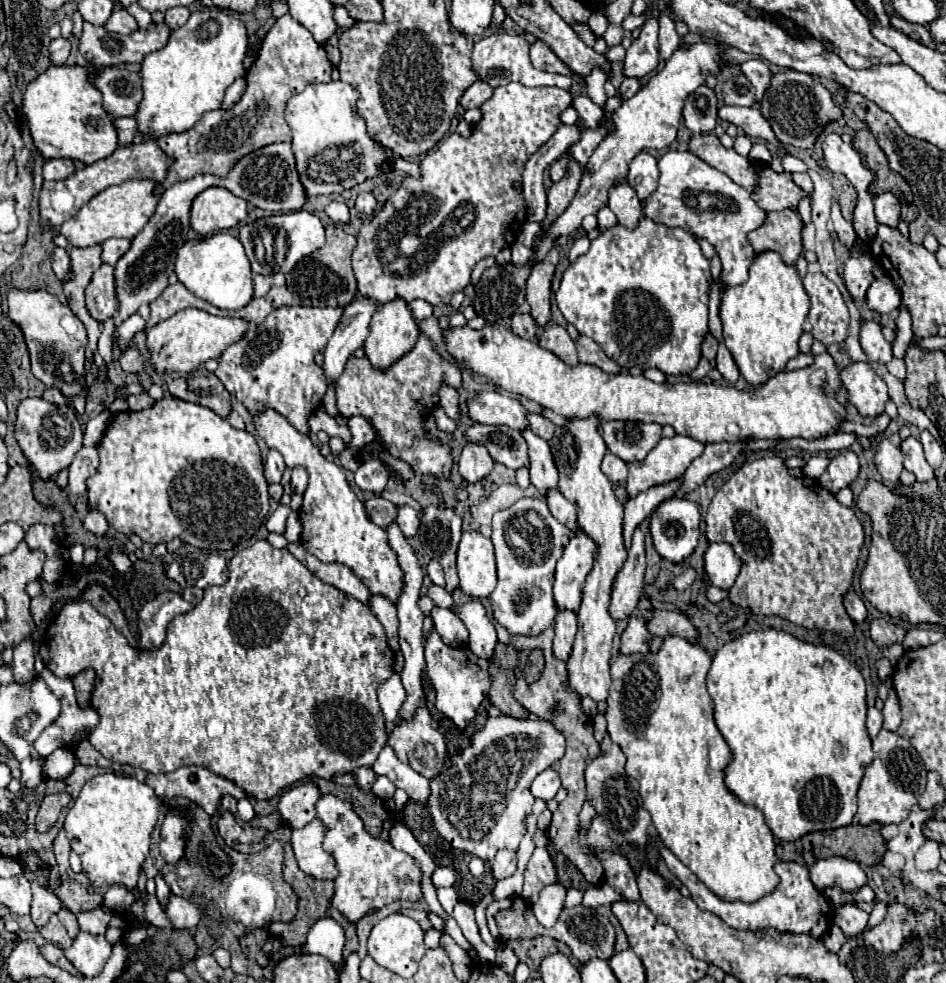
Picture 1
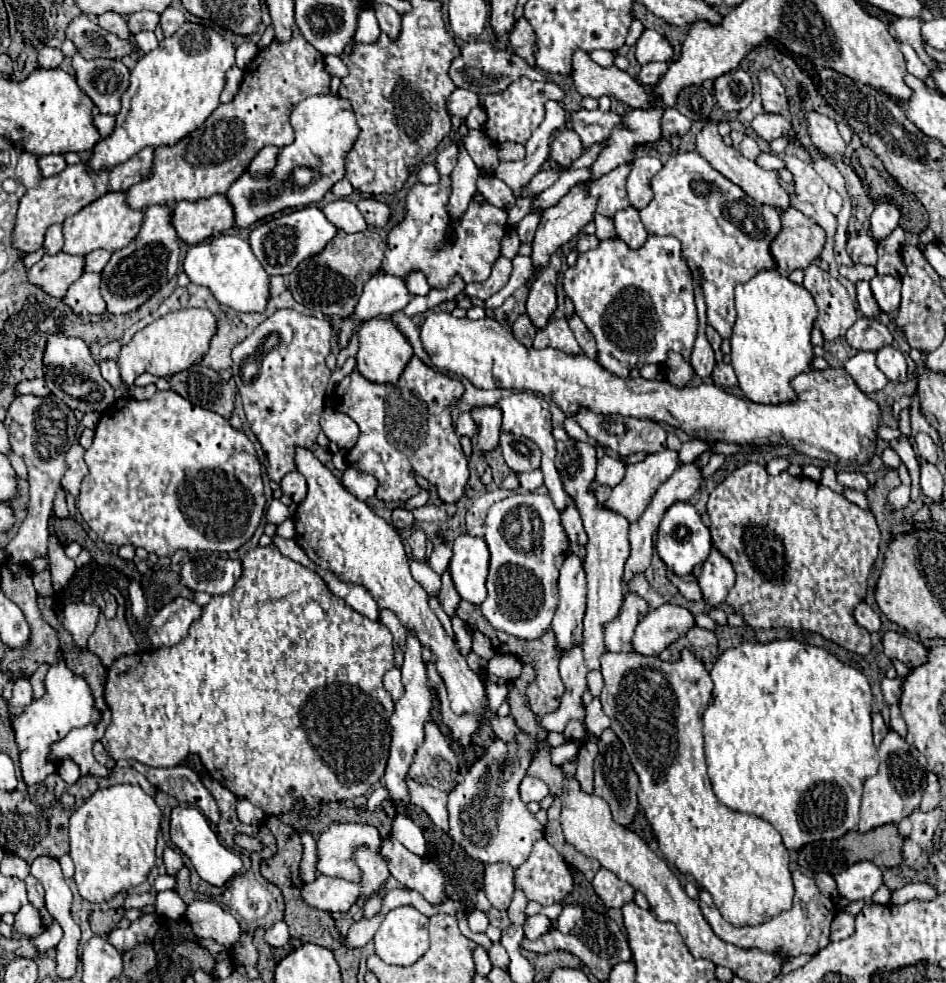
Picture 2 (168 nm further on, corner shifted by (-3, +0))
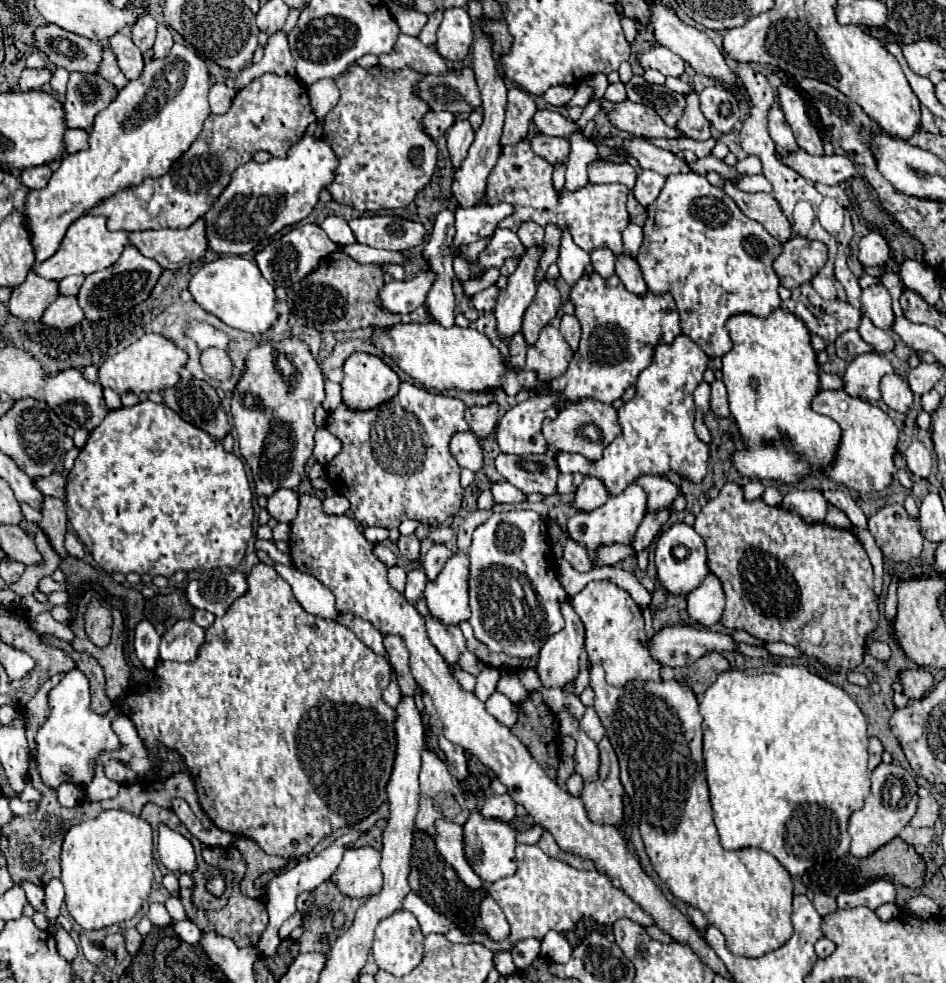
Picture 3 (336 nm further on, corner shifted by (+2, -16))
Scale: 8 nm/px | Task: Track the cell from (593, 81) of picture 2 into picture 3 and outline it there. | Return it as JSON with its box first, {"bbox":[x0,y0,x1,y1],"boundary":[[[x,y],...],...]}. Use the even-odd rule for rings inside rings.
{"bbox":[602,100,682,138],"boundary":[[[602,100],[602,108],[608,112],[610,122],[628,132],[628,134],[638,134],[646,138],[682,138],[682,132],[678,128],[668,126],[654,108],[648,108],[644,104],[636,102],[620,102],[620,104],[610,104],[608,100]]]}

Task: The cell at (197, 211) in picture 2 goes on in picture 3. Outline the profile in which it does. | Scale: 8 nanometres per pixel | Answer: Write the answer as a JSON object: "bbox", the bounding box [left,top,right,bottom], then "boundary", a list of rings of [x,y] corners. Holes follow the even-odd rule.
{"bbox":[128,218,208,270],"boundary":[[[202,218],[182,230],[164,228],[130,232],[128,240],[140,254],[156,260],[164,270],[178,270],[186,264],[198,262],[208,250]]]}

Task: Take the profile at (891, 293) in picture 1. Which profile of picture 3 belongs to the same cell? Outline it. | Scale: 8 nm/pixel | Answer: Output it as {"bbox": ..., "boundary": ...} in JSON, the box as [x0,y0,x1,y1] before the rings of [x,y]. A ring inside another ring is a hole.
{"bbox":[862,284,894,330],"boundary":[[[874,284],[862,290],[862,316],[870,318],[874,326],[888,330],[890,320],[894,320],[890,294],[882,284]]]}

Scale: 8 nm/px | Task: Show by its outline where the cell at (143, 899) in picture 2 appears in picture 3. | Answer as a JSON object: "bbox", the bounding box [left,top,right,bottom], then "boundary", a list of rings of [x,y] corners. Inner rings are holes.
{"bbox":[146,904,172,926],"boundary":[[[150,904],[150,910],[146,914],[154,926],[168,926],[172,922],[168,910],[162,904]]]}

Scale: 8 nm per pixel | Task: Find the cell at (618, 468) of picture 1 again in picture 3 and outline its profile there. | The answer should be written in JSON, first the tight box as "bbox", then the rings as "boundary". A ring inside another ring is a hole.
{"bbox":[572,478,608,512],"boundary":[[[584,478],[576,490],[578,490],[578,496],[574,496],[572,504],[580,512],[592,512],[608,500],[608,492],[606,492],[604,484],[600,480],[594,480],[594,478]]]}

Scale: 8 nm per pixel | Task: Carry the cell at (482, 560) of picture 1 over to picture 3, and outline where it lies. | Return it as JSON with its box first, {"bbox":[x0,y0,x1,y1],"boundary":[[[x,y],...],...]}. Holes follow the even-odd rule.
{"bbox":[424,554,470,624],"boundary":[[[454,554],[436,576],[424,588],[424,602],[430,616],[442,624],[460,624],[470,618],[468,606],[468,556]]]}

